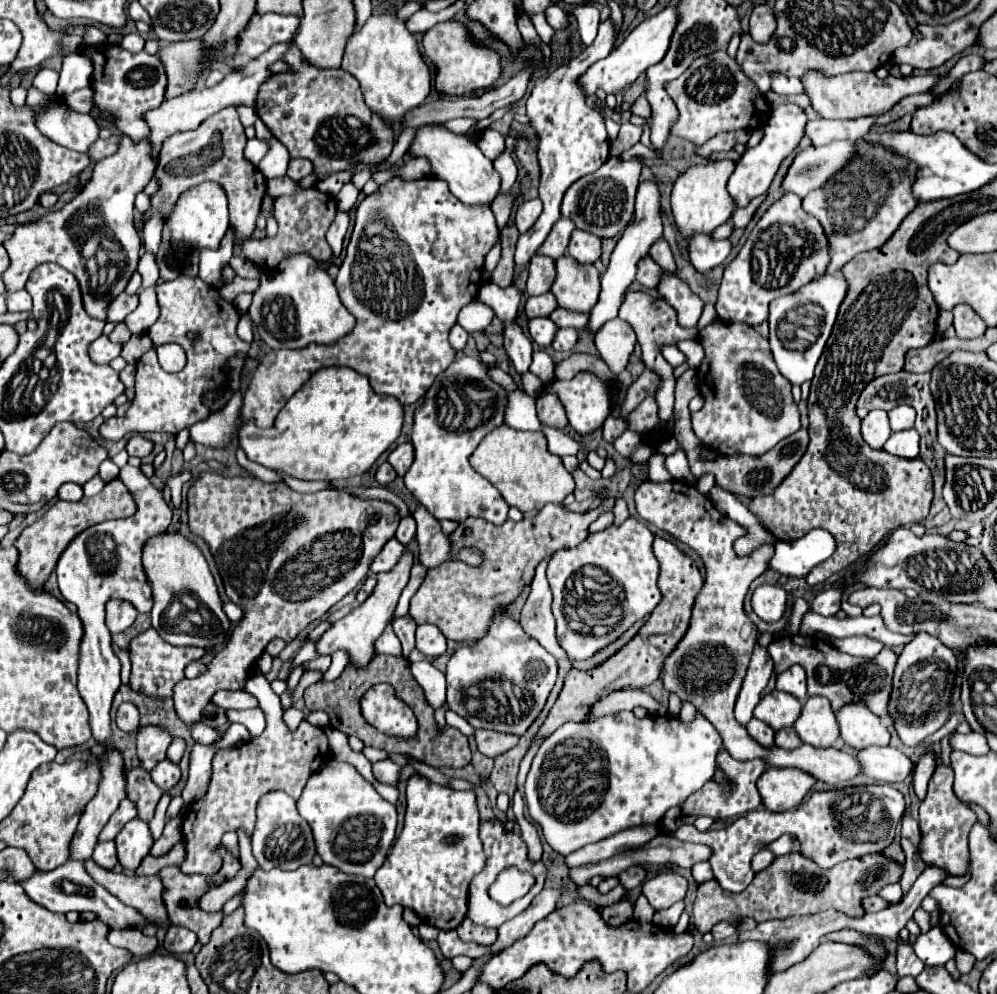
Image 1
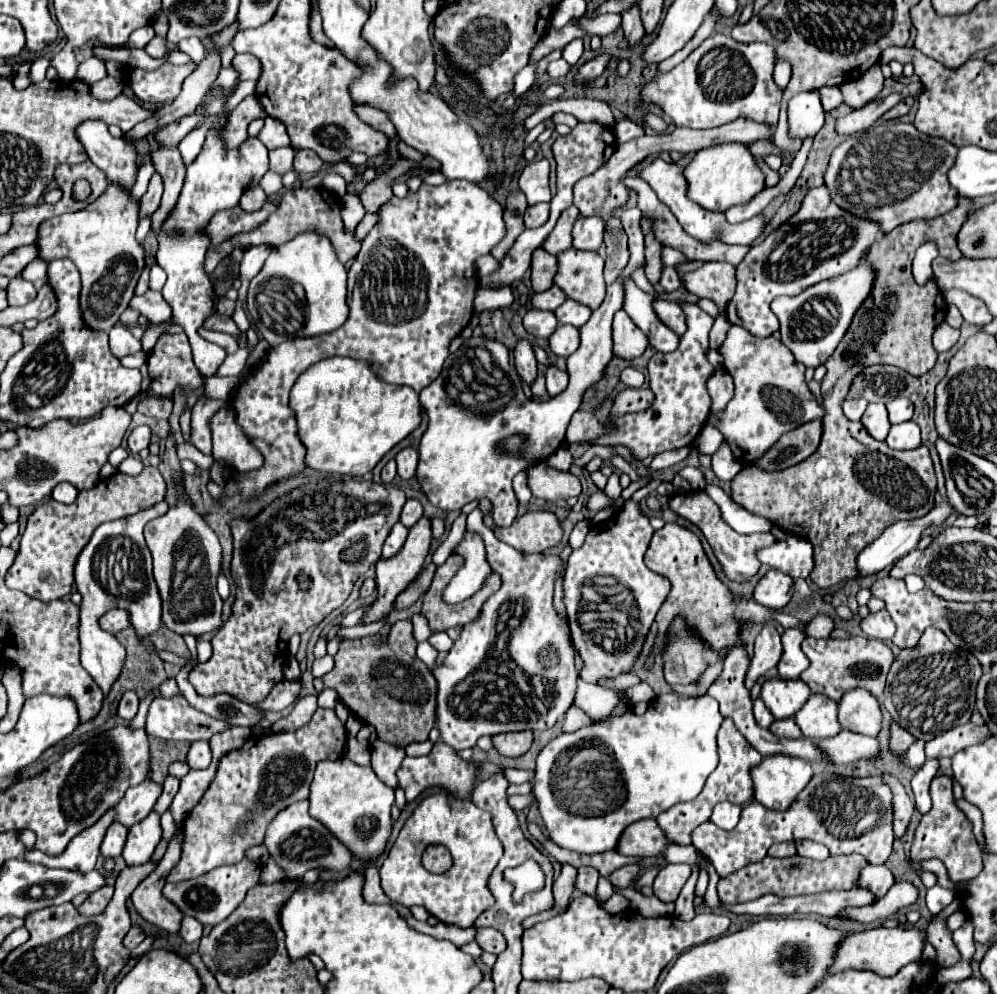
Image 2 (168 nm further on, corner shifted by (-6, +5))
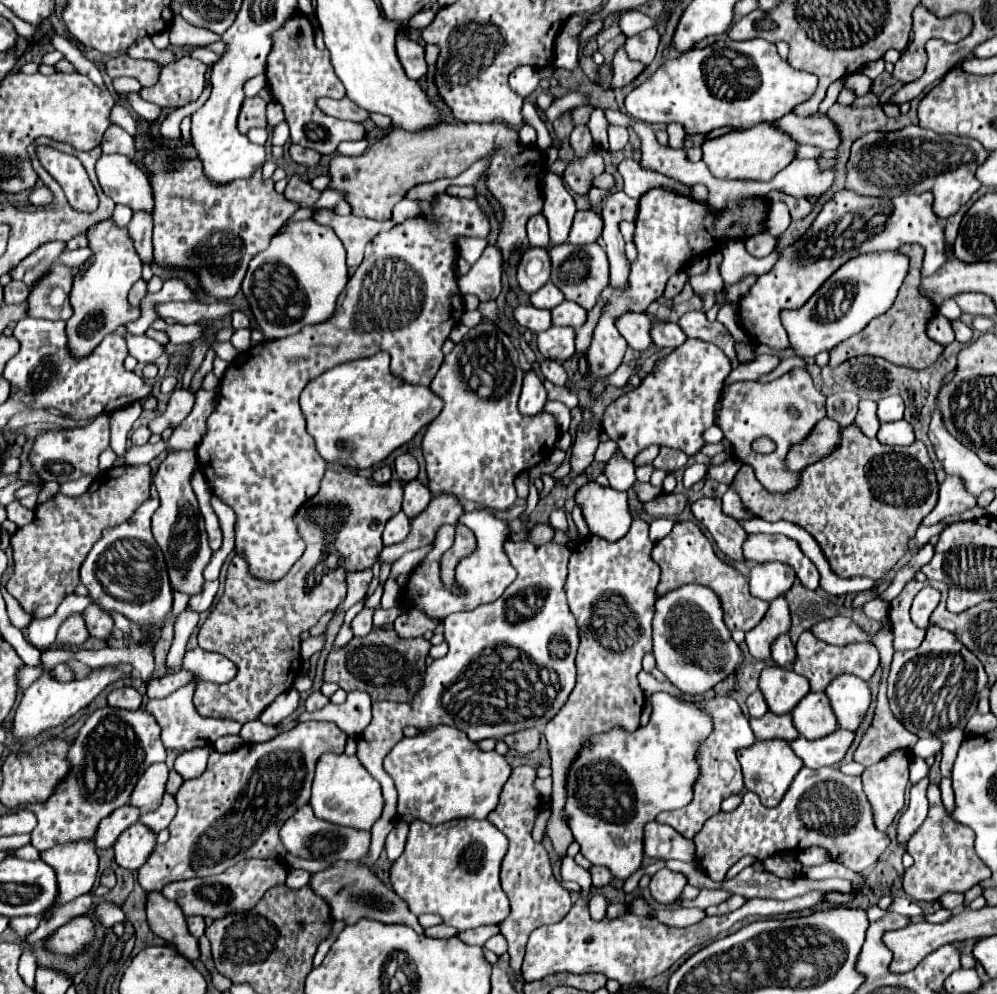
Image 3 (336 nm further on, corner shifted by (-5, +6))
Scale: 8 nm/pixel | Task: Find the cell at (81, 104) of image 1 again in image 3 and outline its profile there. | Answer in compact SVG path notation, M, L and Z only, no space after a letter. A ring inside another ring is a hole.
M121 76L121 78L115 78L115 80L113 80L113 90L115 90L117 94L123 94L123 92L139 92L139 90L141 90L141 84L139 84L135 78Z

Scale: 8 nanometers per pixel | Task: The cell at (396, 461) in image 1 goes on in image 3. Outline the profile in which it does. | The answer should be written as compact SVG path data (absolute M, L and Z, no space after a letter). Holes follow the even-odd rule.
M401 454L395 460L395 470L397 470L397 474L399 474L399 478L403 482L409 482L409 480L415 480L417 478L419 464L417 464L417 460L411 454Z

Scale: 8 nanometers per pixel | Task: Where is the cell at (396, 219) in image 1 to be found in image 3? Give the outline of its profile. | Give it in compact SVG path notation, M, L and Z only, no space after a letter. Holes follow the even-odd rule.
M449 194L437 196L433 218L435 222L423 218L407 220L385 234L377 234L377 238L365 248L363 264L355 270L339 296L339 304L331 320L305 326L299 334L291 334L287 338L265 340L251 346L247 352L237 354L219 382L219 404L207 418L207 432L203 434L203 442L197 446L199 470L207 478L211 492L235 510L235 554L243 556L249 564L249 574L263 582L277 582L283 578L299 560L299 554L303 554L305 542L297 532L293 518L299 506L319 492L321 478L327 470L327 462L319 456L313 438L305 430L305 420L299 408L299 394L309 380L343 362L367 358L385 350L391 354L391 370L395 376L413 384L429 386L443 362L441 346L465 312L455 274L455 238L487 238L491 226L477 200L453 198Z

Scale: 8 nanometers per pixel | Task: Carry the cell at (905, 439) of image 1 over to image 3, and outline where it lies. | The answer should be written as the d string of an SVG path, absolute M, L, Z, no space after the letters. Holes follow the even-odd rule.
M897 420L897 422L881 424L877 432L877 440L887 446L909 446L911 442L915 442L915 434L907 420Z

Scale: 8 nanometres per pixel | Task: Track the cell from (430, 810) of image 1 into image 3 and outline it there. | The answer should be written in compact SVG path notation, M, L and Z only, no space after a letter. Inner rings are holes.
M451 820L441 826L429 826L425 822L413 822L407 836L407 846L391 868L391 884L395 892L407 900L409 910L417 916L421 914L441 914L443 922L457 928L459 932L499 924L509 914L509 898L499 882L499 866L507 854L507 838L495 830L489 820Z

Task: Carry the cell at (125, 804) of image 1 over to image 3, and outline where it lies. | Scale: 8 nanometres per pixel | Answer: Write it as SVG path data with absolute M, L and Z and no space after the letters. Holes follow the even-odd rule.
M165 762L149 766L145 774L139 778L129 804L141 808L141 812L155 810L161 804L161 798L165 794L167 778L169 778L169 768Z

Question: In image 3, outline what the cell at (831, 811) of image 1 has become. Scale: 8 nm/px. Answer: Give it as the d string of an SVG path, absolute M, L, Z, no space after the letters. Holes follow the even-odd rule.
M801 768L775 808L765 808L755 792L747 792L737 810L711 816L693 838L697 860L709 878L725 880L729 868L747 854L765 860L779 852L821 846L833 860L841 862L849 870L863 872L873 866L889 846L887 834L875 828L873 816L867 808L869 802L859 776L845 776L839 768Z

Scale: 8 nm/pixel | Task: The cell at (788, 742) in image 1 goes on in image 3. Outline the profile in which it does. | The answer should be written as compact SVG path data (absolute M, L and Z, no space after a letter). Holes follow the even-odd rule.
M767 712L763 718L751 718L751 730L757 740L769 740L769 738L783 738L787 742L793 742L799 732L795 730L791 722L791 714L777 716L773 712Z

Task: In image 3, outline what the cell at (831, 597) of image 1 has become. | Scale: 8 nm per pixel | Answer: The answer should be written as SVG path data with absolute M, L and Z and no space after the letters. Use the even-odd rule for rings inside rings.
M947 474L939 488L939 502L937 502L935 510L923 518L923 524L925 526L937 524L941 518L959 514L967 508L973 508L975 504L977 504L977 500L975 500L975 496L967 494L967 488L963 486L963 478L959 478L957 474Z

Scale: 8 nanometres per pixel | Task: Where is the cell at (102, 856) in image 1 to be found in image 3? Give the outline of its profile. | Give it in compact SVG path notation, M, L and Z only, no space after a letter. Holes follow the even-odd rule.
M127 804L127 806L121 806L119 810L111 812L107 818L103 818L99 824L97 836L95 836L97 848L111 848L115 844L115 840L119 838L119 834L139 820L139 814L141 814L139 808Z

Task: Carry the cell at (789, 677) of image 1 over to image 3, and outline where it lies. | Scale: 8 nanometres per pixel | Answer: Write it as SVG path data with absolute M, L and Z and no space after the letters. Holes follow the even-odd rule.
M789 634L779 636L773 644L771 644L771 656L779 666L787 666L795 662L795 646L789 638Z

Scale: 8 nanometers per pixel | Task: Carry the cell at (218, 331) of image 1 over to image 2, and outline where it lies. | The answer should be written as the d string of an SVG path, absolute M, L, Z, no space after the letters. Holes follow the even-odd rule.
M184 333L160 335L156 347L148 355L146 365L148 365L148 375L150 375L148 393L154 397L170 397L170 393L176 393L178 389L182 393L186 393L186 391L194 391L204 385L204 377L200 375L200 371L196 369L196 365L192 361L192 349L190 349L188 337Z

